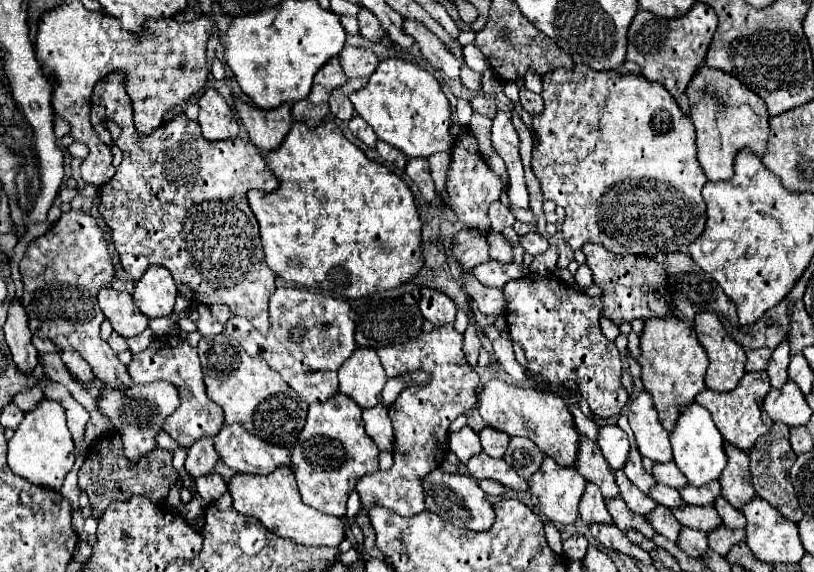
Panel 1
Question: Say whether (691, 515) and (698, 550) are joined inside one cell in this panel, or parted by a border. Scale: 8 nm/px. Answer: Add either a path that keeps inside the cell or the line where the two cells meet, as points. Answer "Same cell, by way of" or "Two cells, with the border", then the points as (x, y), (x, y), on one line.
Two cells, with the border (682, 527), (694, 528), (695, 530), (708, 533)

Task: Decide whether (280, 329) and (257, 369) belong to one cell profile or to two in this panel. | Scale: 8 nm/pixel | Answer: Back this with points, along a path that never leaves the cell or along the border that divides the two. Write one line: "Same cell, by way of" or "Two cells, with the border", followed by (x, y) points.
Two cells, with the border (224, 333), (228, 337), (234, 338), (251, 356), (265, 360), (273, 370), (279, 372), (281, 378), (308, 405)

